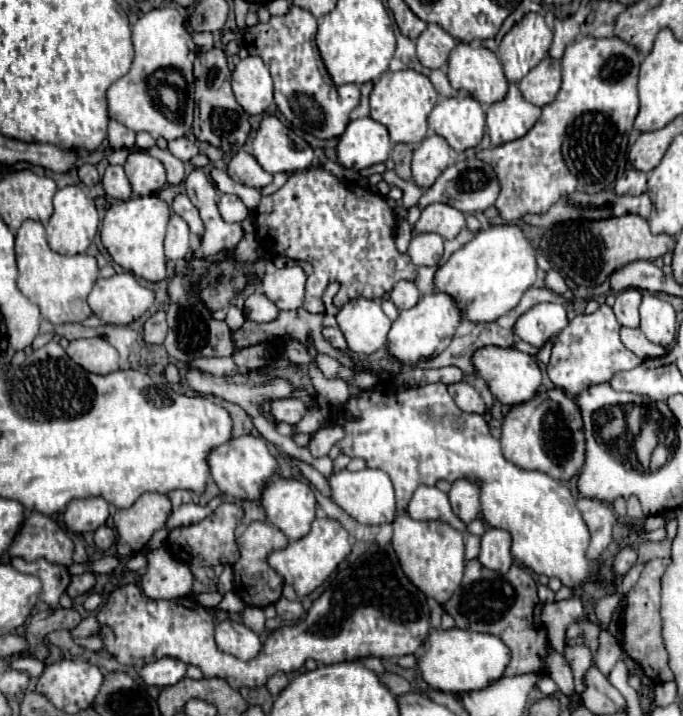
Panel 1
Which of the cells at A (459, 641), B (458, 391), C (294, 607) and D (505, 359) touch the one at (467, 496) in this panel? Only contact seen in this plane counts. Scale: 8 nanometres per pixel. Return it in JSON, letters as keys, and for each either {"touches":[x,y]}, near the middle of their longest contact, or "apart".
{"A":"apart","B":"apart","C":"apart","D":"apart"}

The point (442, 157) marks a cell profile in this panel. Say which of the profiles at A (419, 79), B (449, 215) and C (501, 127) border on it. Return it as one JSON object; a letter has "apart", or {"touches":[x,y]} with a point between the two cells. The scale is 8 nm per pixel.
{"A":{"touches":[422,139]},"B":"apart","C":"apart"}

